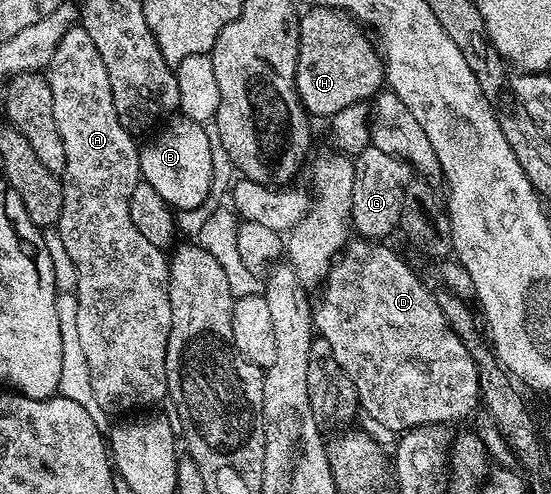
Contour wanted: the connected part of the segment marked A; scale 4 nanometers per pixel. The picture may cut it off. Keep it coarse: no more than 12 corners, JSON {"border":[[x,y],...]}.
{"border":[[81,25],[48,68],[56,238],[107,413],[167,398],[169,264],[139,144]]}

